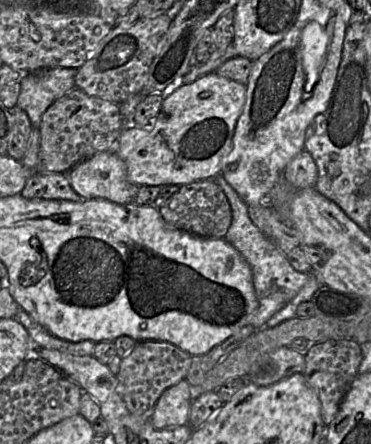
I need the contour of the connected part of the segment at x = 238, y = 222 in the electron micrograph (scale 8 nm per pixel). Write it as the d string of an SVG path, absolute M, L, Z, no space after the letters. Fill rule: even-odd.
M218 175L217 184L221 187L231 206L232 221L224 237L248 262L253 276L253 285L258 300L257 309L250 315L250 323L257 330L266 327L266 322L289 301L291 301L308 281L308 274L296 271L273 240L266 237L251 221L248 205L237 192L227 183L223 176Z

